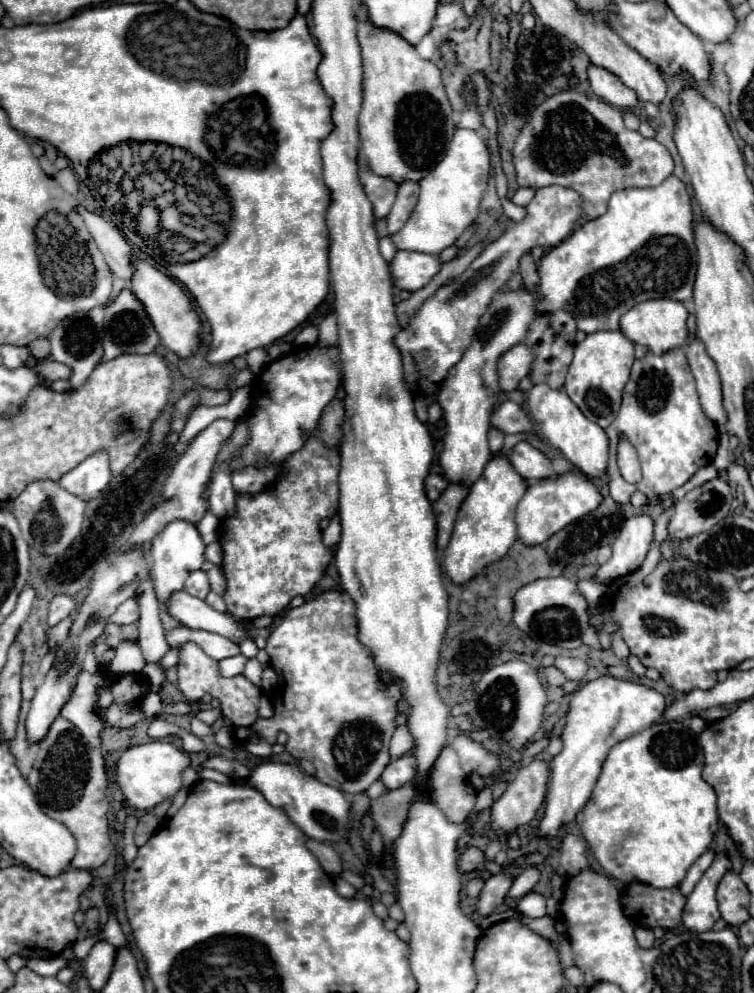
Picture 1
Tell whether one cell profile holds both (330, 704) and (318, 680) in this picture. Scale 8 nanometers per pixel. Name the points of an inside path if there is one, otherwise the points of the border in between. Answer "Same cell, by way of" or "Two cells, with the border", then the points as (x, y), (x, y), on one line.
Same cell, by way of (325, 692)

